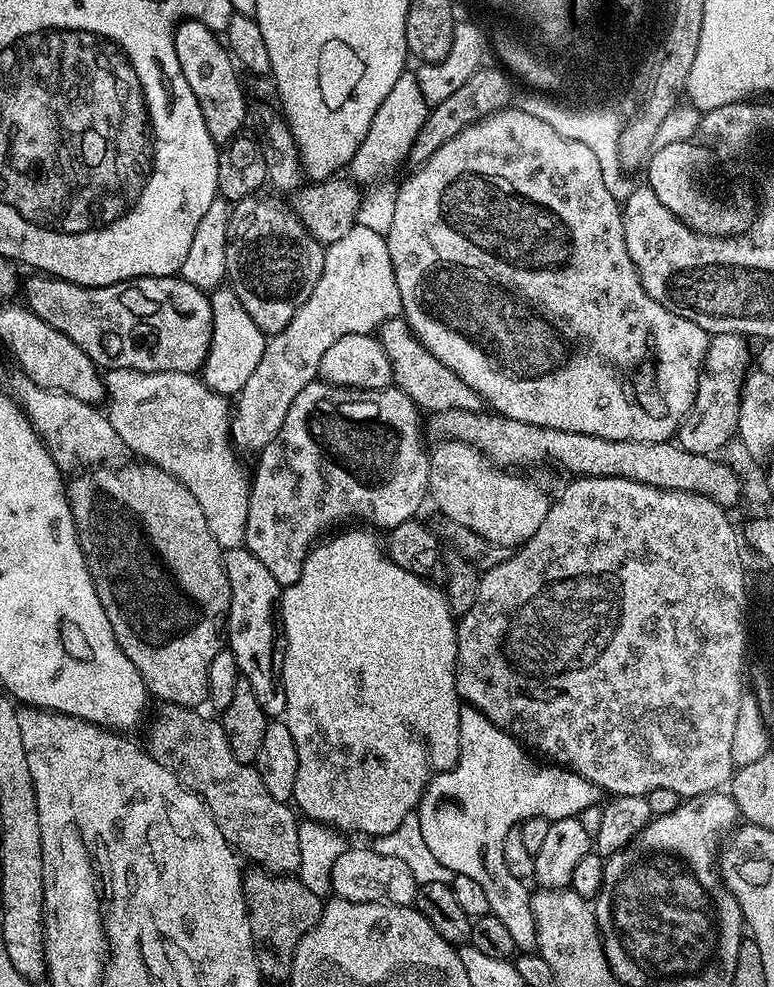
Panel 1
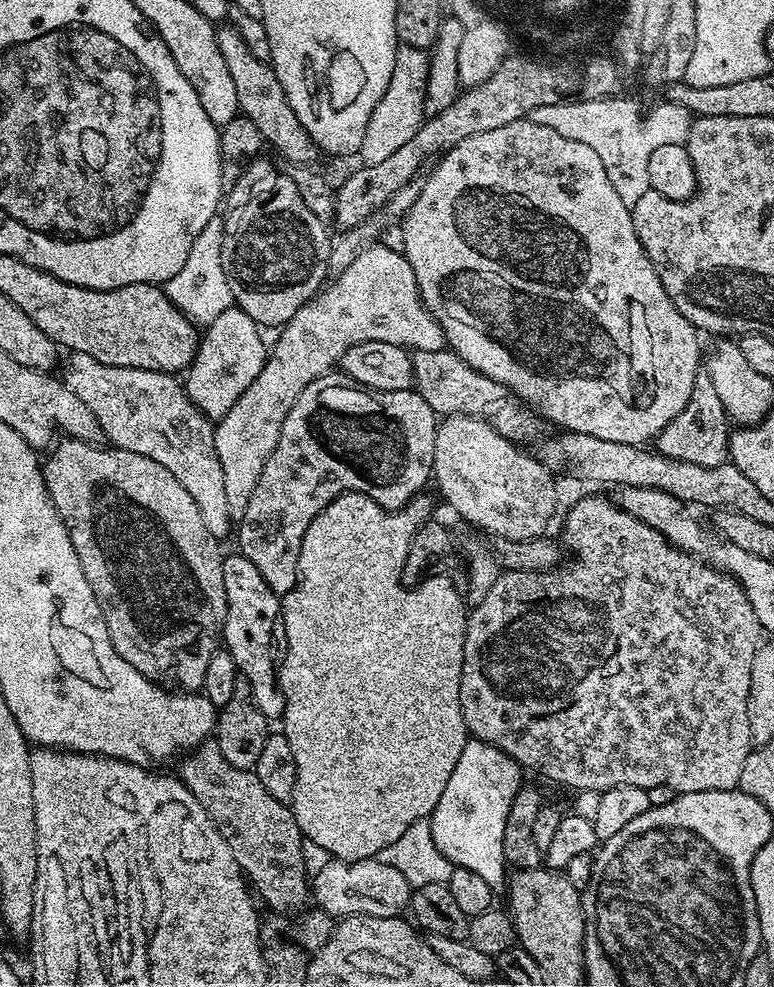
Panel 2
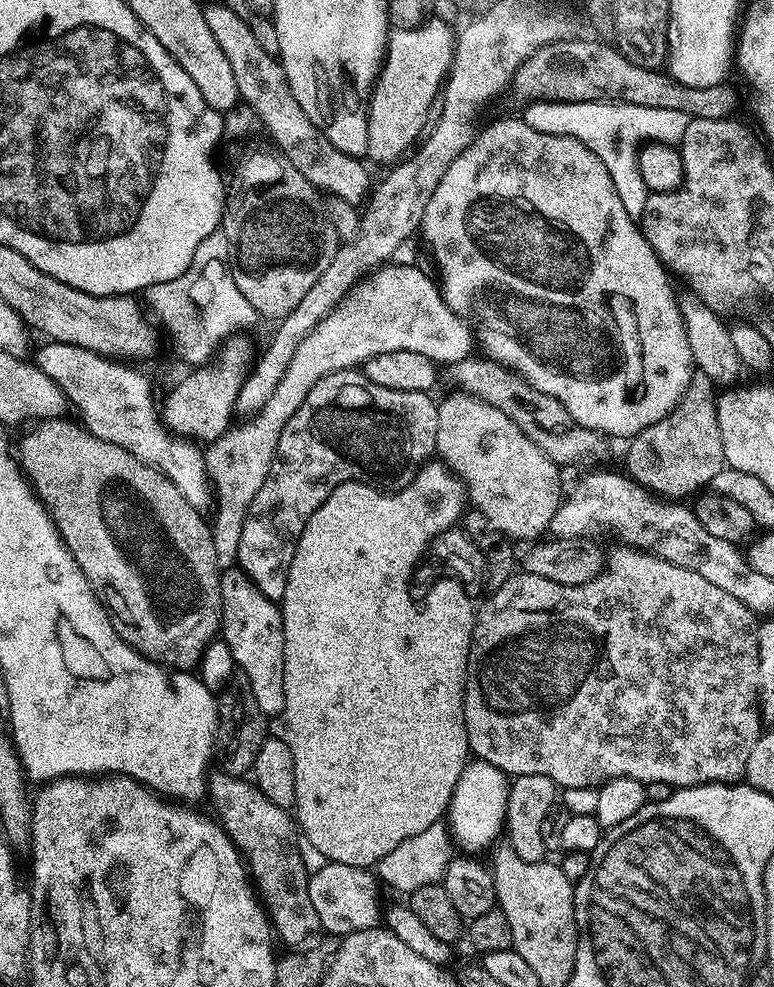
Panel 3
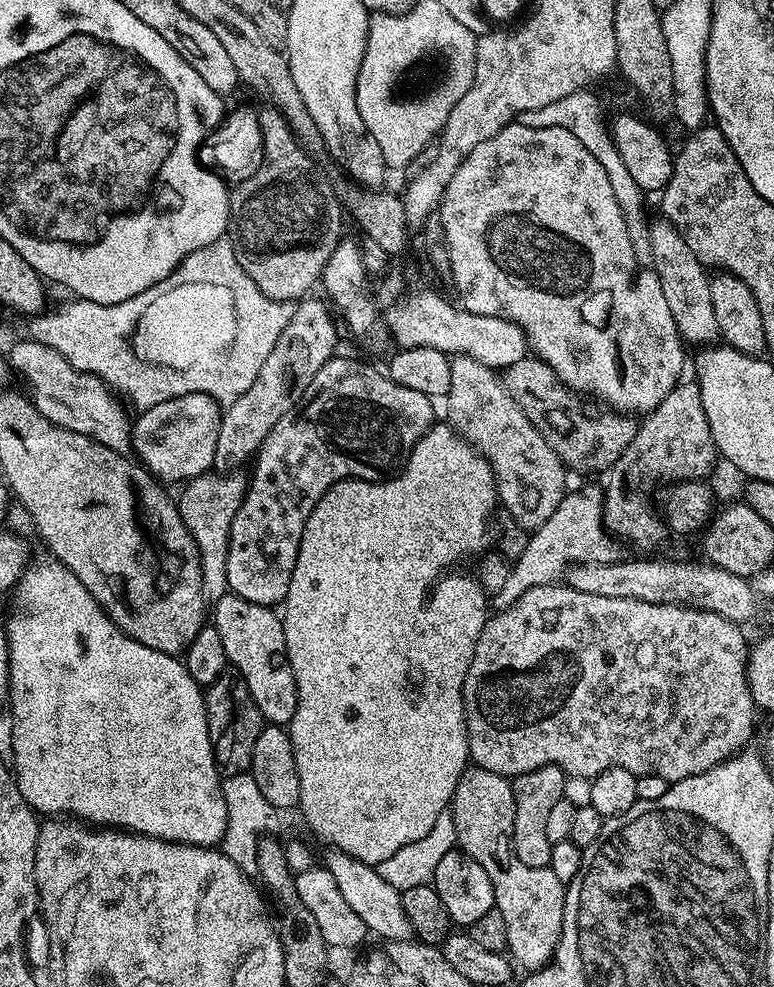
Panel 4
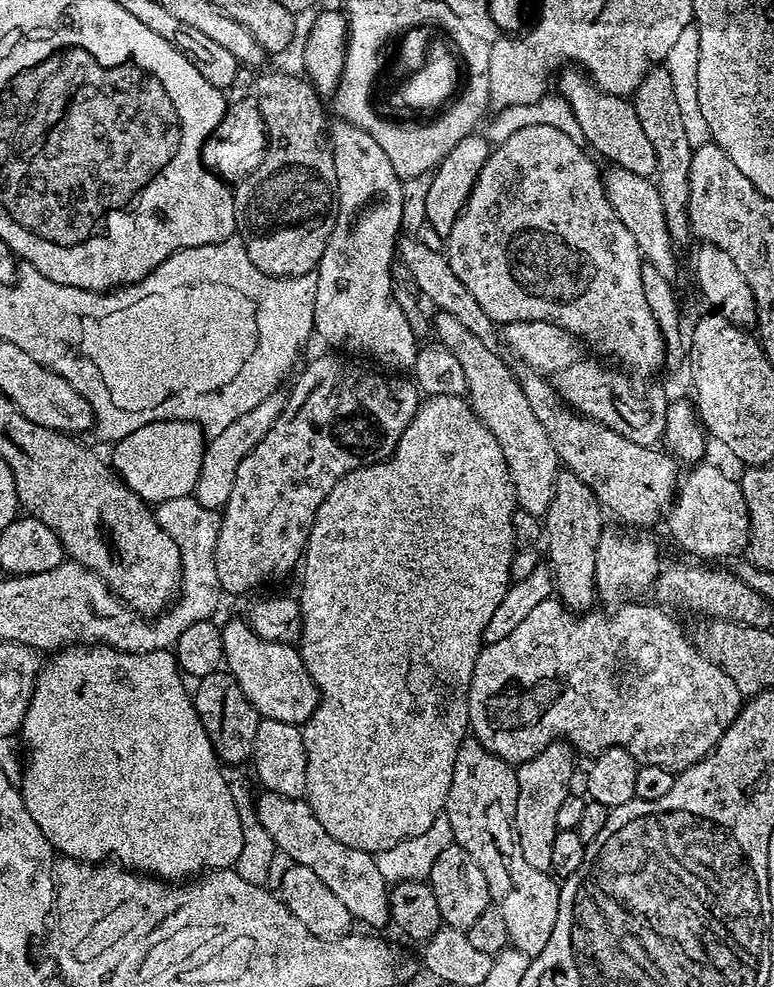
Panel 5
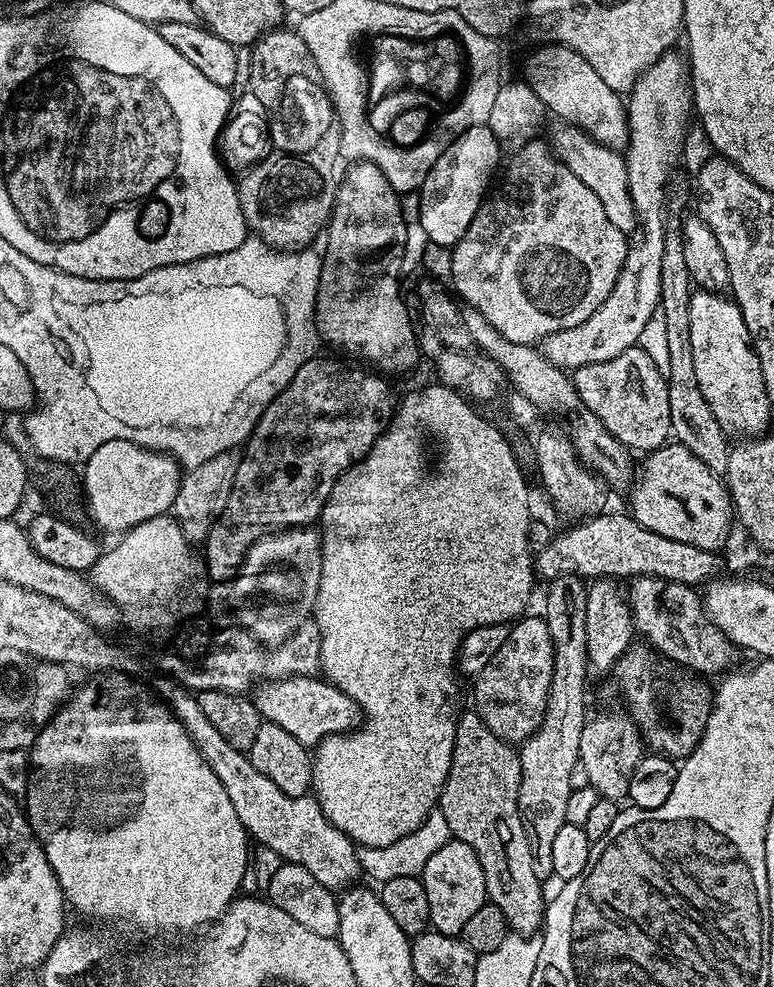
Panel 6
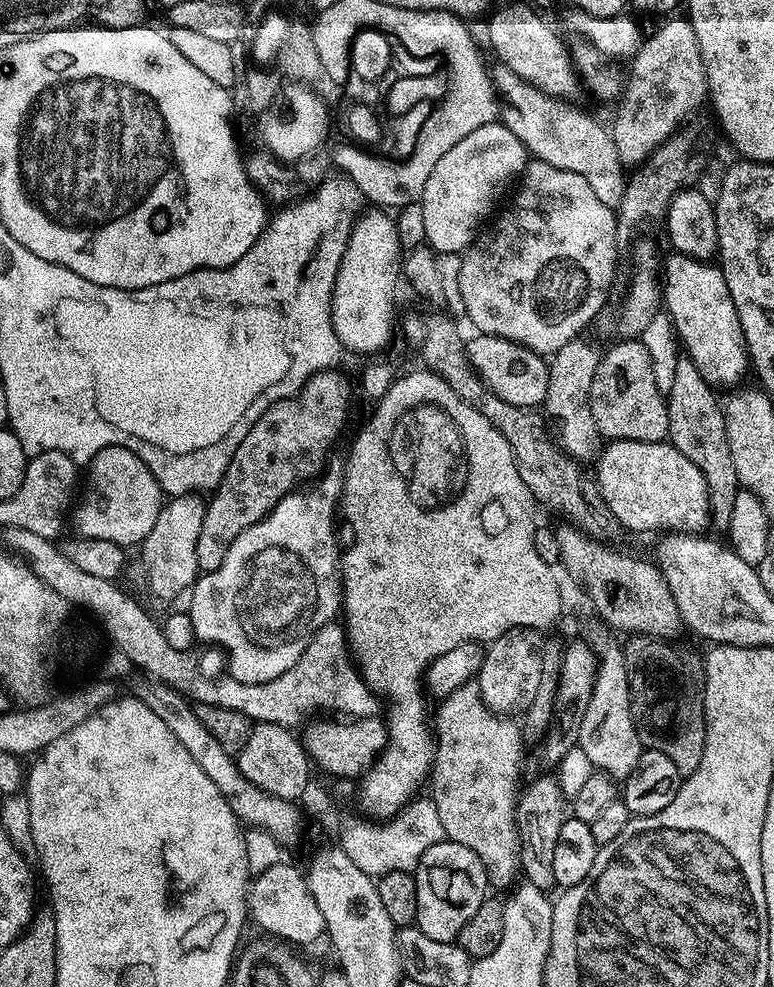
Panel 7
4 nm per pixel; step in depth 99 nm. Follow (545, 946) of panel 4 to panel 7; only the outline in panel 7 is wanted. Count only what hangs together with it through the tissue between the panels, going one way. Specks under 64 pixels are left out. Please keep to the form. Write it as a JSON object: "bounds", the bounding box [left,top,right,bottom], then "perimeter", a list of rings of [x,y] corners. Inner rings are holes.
{"bounds":[430,682,526,889],"perimeter":[[[473,682],[471,684],[458,686],[458,690],[454,690],[449,696],[443,697],[443,699],[439,701],[439,704],[440,709],[438,709],[437,712],[435,709],[434,712],[434,755],[430,773],[430,788],[432,784],[432,793],[430,793],[431,802],[438,810],[438,818],[442,818],[442,830],[444,831],[445,837],[454,842],[458,842],[462,846],[470,846],[470,850],[474,850],[474,854],[478,854],[478,858],[482,858],[482,866],[488,875],[489,885],[491,885],[493,889],[508,887],[508,889],[511,889],[513,885],[517,883],[518,877],[521,875],[520,829],[516,827],[516,802],[518,799],[518,789],[521,787],[520,763],[524,760],[524,743],[526,743],[526,737],[522,731],[521,725],[519,723],[517,723],[517,725],[515,724],[517,722],[515,719],[502,716],[499,712],[492,712],[486,706],[486,702],[480,696],[479,683]]]}

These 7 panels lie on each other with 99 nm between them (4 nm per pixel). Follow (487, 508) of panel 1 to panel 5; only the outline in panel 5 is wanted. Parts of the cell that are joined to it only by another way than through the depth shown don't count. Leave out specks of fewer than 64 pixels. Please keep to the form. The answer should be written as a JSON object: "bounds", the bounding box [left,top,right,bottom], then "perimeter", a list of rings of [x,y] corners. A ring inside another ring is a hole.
{"bounds":[435,311,558,517],"perimeter":[[[437,311],[435,315],[435,339],[446,346],[454,358],[458,358],[462,374],[466,374],[466,399],[476,417],[488,427],[494,438],[498,438],[498,446],[502,446],[502,458],[506,458],[506,466],[510,470],[517,505],[530,514],[543,517],[550,506],[550,498],[554,498],[558,461],[546,430],[542,430],[542,422],[538,422],[534,410],[530,410],[530,402],[526,402],[526,394],[522,394],[517,373],[508,369],[507,362],[499,356],[496,348],[486,346],[482,338],[470,334],[454,314]]]}

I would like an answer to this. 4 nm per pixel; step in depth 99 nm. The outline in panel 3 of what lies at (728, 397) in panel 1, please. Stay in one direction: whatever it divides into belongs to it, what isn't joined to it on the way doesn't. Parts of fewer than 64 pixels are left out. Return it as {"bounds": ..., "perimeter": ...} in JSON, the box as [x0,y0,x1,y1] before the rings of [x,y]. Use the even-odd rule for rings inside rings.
{"bounds":[627,371,726,499],"perimeter":[[[693,371],[690,385],[675,404],[675,410],[631,437],[627,443],[627,475],[640,487],[661,497],[671,492],[683,499],[711,485],[726,467],[722,434],[718,430],[716,398],[715,383],[708,375]]]}

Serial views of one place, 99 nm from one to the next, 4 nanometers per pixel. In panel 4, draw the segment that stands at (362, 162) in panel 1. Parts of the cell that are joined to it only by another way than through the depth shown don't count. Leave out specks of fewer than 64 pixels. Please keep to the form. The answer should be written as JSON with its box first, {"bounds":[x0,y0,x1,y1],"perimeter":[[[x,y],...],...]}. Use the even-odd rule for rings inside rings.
{"bounds":[356,4,477,169],"perimeter":[[[415,4],[410,11],[402,14],[381,12],[373,15],[368,21],[368,41],[362,58],[362,66],[358,70],[356,101],[362,114],[362,122],[366,122],[366,130],[374,138],[374,142],[378,142],[378,146],[382,146],[382,158],[389,169],[404,168],[407,164],[414,163],[423,154],[424,147],[431,140],[433,143],[443,132],[446,122],[450,118],[450,112],[454,110],[454,106],[458,106],[458,102],[466,94],[466,90],[470,90],[470,86],[474,82],[477,33],[466,30],[466,26],[462,26],[462,22],[458,22],[458,18],[453,18],[452,26],[454,26],[452,34],[428,36],[428,40],[426,40],[428,44],[422,50],[422,52],[428,52],[428,48],[440,48],[440,52],[444,52],[444,56],[448,56],[448,80],[444,80],[444,84],[440,84],[440,88],[436,88],[436,92],[432,92],[432,96],[424,96],[424,100],[412,100],[412,104],[400,104],[400,100],[392,100],[392,84],[396,84],[396,76],[400,76],[400,68],[408,68],[408,64],[412,64],[412,60],[416,60],[416,56],[420,56],[420,8]]]}

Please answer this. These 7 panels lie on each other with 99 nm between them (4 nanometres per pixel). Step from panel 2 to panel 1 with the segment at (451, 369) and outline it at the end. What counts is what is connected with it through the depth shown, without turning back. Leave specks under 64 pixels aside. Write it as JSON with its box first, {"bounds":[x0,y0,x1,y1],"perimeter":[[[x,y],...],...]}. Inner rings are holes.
{"bounds":[378,319,481,414],"perimeter":[[[403,319],[387,320],[380,325],[378,339],[392,363],[395,387],[401,388],[421,409],[429,408],[429,413],[432,414],[448,412],[451,408],[481,411],[481,396],[470,386],[466,386],[466,382],[462,382],[462,378],[458,378],[454,370],[450,370],[450,366],[440,362],[421,340],[417,340]]]}

